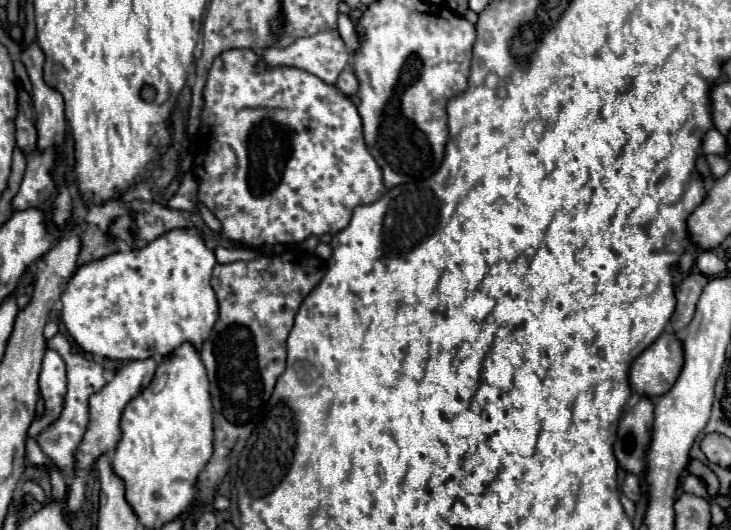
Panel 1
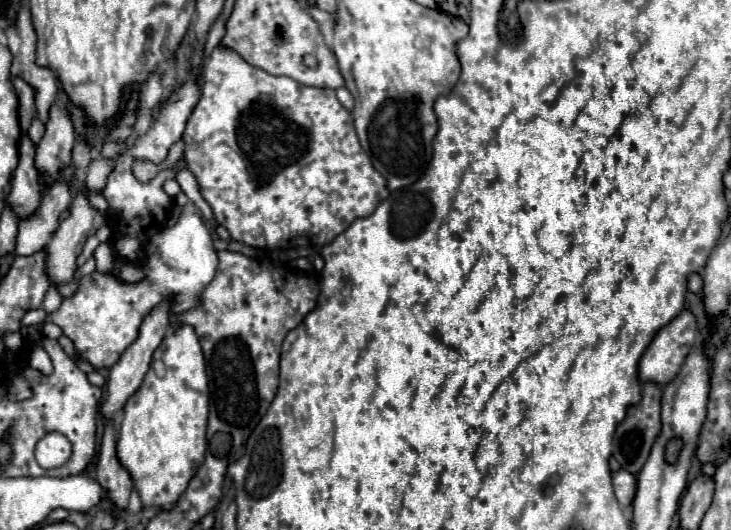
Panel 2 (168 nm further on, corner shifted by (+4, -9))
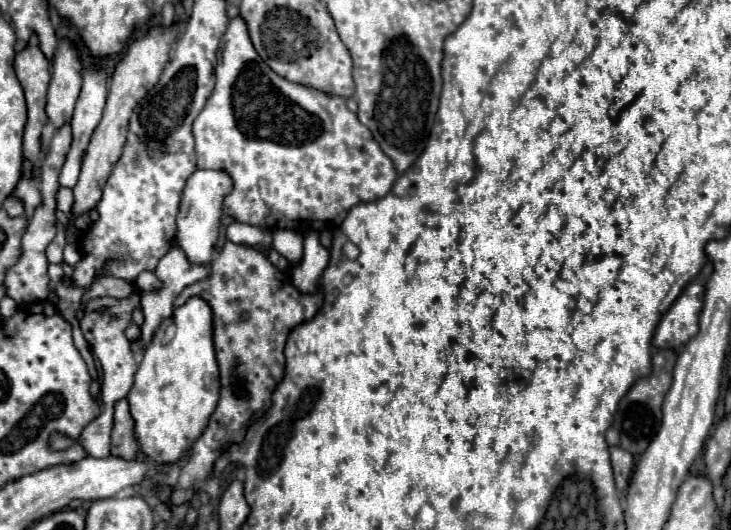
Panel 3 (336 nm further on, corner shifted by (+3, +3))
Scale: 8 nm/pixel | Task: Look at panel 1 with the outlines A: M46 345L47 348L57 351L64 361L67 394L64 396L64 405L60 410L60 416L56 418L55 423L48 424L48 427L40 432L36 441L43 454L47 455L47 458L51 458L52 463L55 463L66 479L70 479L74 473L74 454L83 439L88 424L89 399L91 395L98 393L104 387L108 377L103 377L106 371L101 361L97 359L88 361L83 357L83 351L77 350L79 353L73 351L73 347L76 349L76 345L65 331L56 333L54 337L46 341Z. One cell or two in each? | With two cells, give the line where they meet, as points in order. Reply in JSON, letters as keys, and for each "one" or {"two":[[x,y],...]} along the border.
{"A":"one"}

